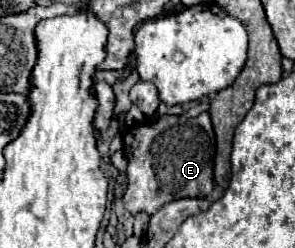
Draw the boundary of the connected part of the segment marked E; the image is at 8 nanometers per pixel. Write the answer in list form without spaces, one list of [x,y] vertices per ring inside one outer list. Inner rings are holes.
[[[201,113],[195,119],[187,119],[185,115],[163,115],[155,123],[139,125],[131,129],[123,137],[123,151],[129,161],[127,165],[127,191],[123,193],[123,207],[131,213],[147,211],[153,215],[165,203],[183,199],[183,197],[209,197],[213,183],[213,155],[215,155],[215,133],[211,127],[209,113]]]

